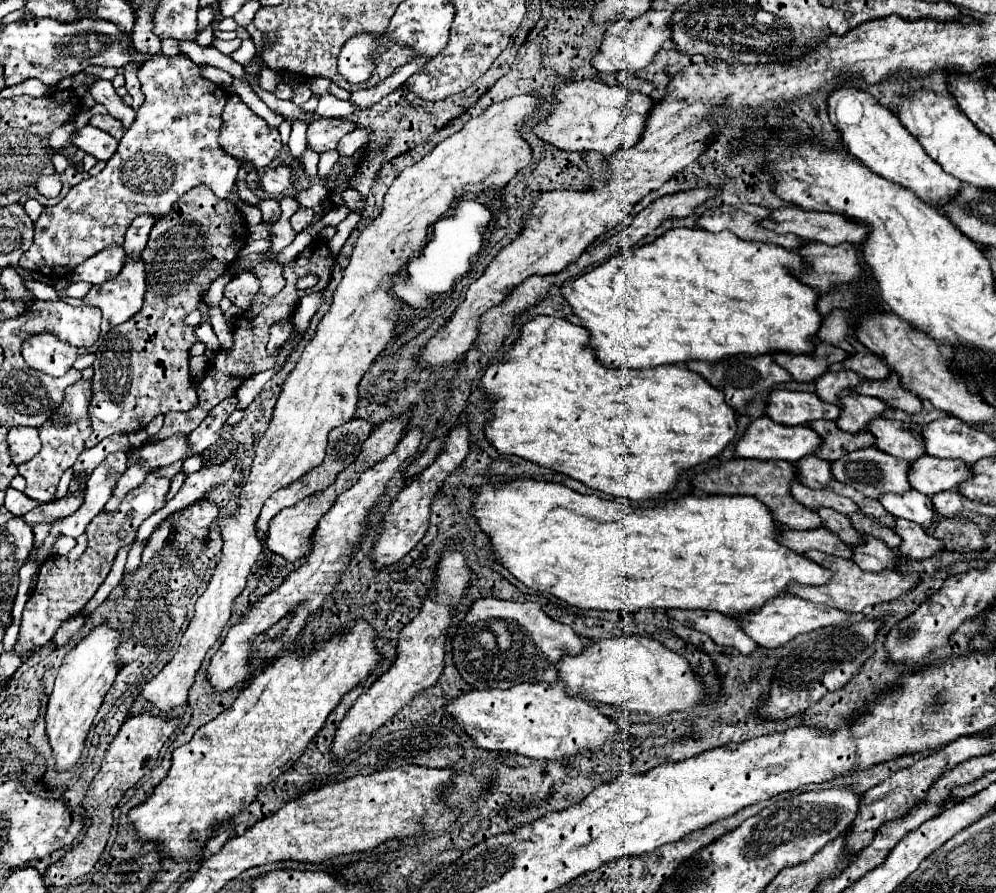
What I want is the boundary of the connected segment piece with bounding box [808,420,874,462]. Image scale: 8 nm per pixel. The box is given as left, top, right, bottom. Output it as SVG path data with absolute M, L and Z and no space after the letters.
M814 420L814 422L808 422L808 426L822 438L822 444L814 452L814 456L828 462L834 462L858 448L874 446L874 436L868 430L850 434L850 432L838 430L838 426L830 420Z

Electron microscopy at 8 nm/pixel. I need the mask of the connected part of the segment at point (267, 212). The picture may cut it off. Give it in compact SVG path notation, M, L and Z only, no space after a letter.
M240 197L244 202L258 206L261 209L264 222L274 223L280 217L280 205L275 199L261 200L257 197Z

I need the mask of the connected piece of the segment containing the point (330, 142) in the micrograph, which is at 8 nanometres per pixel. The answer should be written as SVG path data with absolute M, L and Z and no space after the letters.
M318 118L308 124L308 132L306 132L308 148L312 148L318 154L334 150L338 140L350 130L354 130L352 122L344 122L338 118Z

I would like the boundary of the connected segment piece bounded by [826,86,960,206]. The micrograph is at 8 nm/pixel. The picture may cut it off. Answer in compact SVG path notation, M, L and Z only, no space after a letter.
M842 86L828 96L826 106L828 118L832 126L842 134L848 152L872 170L876 170L876 174L884 176L890 182L902 184L932 206L934 202L938 202L938 198L946 198L946 194L954 194L954 190L958 190L960 182L954 176L946 174L922 150L920 142L910 132L906 132L904 126L900 126L898 118L868 92L856 90L852 86Z

